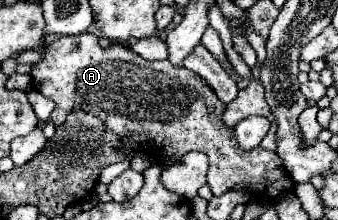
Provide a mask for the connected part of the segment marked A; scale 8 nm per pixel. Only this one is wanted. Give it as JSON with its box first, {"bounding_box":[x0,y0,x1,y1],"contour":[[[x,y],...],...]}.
{"bounding_box":[32,32,294,200],"contour":[[[84,32],[78,36],[62,36],[54,40],[46,50],[44,60],[34,66],[32,78],[38,90],[46,98],[54,100],[56,104],[56,120],[52,120],[54,126],[60,126],[74,108],[76,110],[82,108],[98,116],[104,122],[104,126],[110,128],[118,138],[124,138],[130,134],[144,134],[148,148],[154,152],[160,152],[162,156],[178,160],[190,150],[204,152],[210,158],[208,186],[212,188],[214,196],[224,194],[226,190],[234,188],[240,182],[248,182],[252,192],[256,192],[256,196],[264,196],[270,190],[270,199],[276,200],[278,196],[292,190],[294,186],[292,180],[284,172],[282,160],[274,152],[268,152],[264,148],[254,148],[254,150],[244,152],[242,148],[238,148],[234,132],[222,122],[222,112],[226,104],[218,100],[218,96],[206,84],[206,80],[194,76],[194,72],[190,72],[184,66],[174,68],[174,64],[170,64],[168,60],[162,60],[162,62],[144,60],[132,48],[124,44],[110,44],[108,48],[102,50],[102,46],[98,44],[98,38],[94,34]]]}

